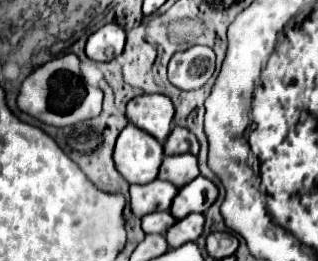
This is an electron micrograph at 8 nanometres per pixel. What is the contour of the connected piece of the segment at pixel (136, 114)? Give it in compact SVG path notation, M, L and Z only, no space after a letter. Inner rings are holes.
M139 95L127 103L127 119L161 143L171 133L173 113L175 109L165 95Z

